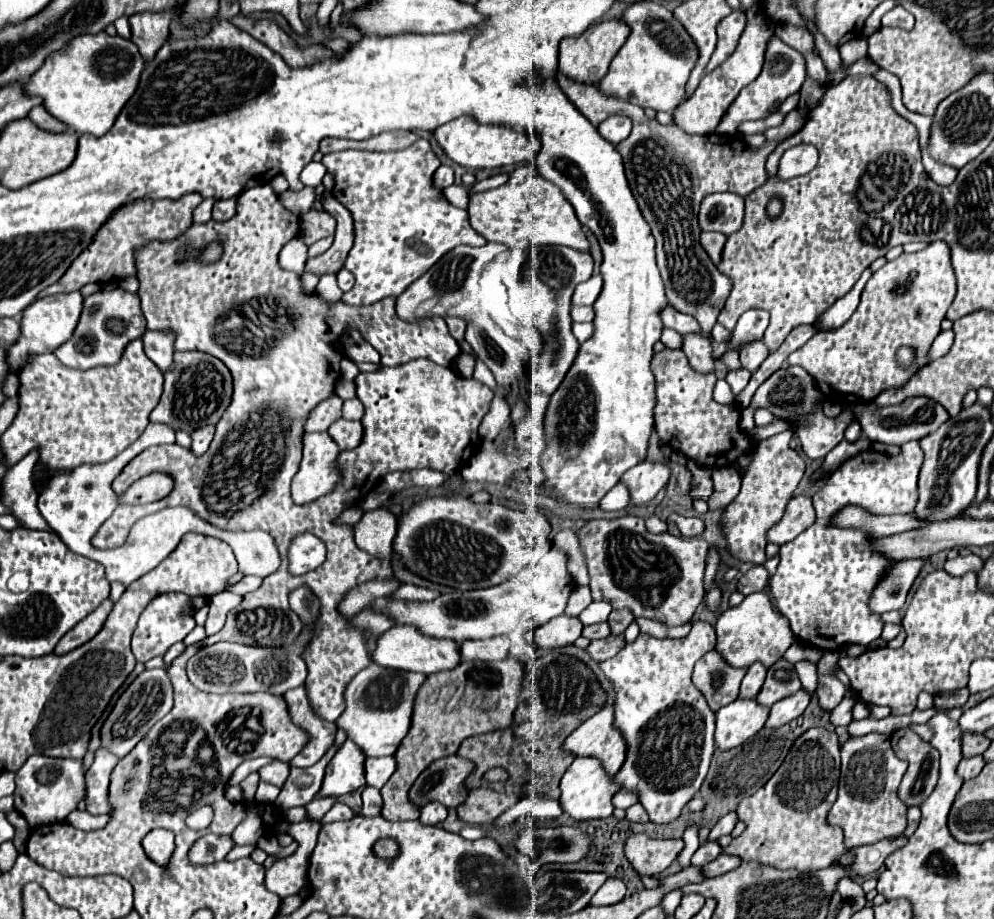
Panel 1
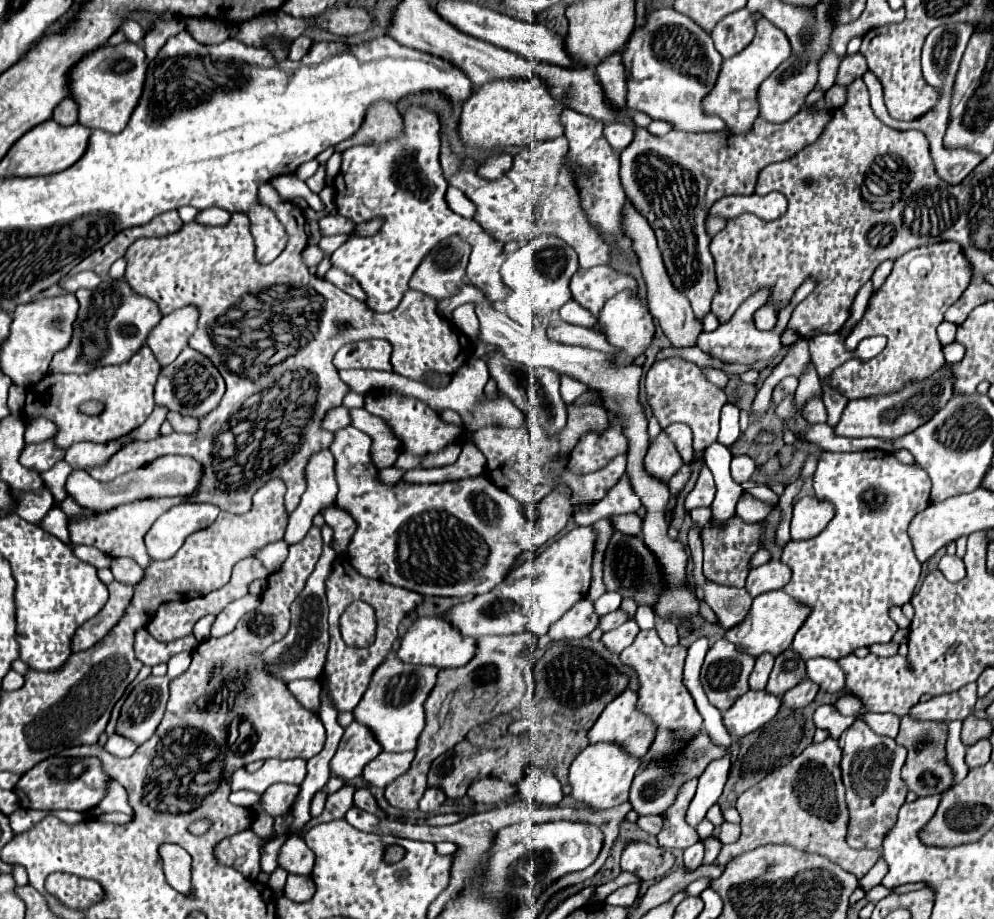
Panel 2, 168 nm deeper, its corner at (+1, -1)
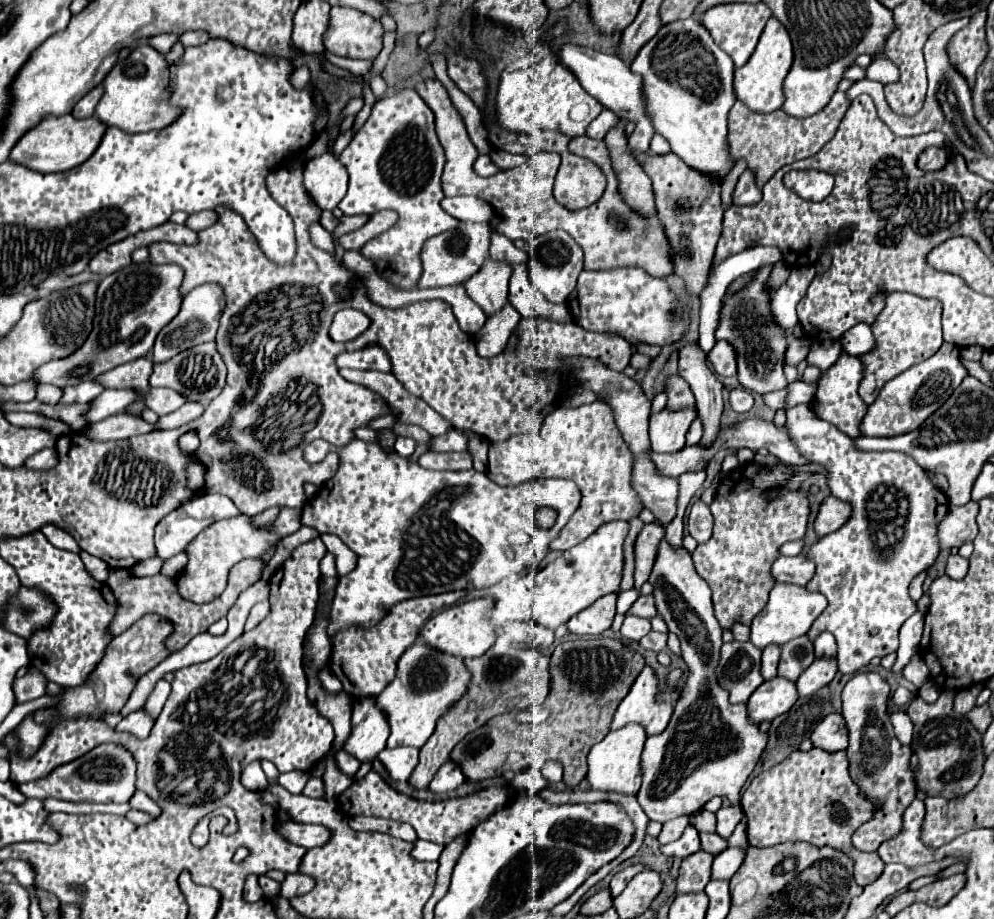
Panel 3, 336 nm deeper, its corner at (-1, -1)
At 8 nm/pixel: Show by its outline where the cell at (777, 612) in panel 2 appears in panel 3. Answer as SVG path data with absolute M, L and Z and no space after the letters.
M775 584L773 590L769 592L769 602L767 606L753 618L751 622L751 636L749 640L757 646L757 648L765 648L769 644L777 644L783 646L803 634L807 634L807 630L811 628L813 620L827 608L827 598L823 594L817 592L807 592L801 586L793 586L793 584Z

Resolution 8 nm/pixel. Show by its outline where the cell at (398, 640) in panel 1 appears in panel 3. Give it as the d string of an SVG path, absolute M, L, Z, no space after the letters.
M491 598L471 600L471 602L449 606L445 610L441 610L435 618L427 620L425 626L421 628L419 636L427 646L431 646L439 652L451 654L451 656L459 656L459 658L483 656L495 642L495 628L489 620L485 620L485 614L491 606L493 606Z

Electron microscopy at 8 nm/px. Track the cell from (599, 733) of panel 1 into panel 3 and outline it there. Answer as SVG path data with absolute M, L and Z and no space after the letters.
M649 666L643 668L629 694L619 704L611 730L623 728L625 724L639 724L645 728L647 736L655 736L663 732L669 724L673 708L669 704L657 704L657 678Z

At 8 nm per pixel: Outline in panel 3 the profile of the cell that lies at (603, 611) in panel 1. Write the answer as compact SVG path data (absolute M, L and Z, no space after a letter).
M627 590L627 592L617 594L617 614L625 614L627 608L631 608L635 598L639 598L637 590Z

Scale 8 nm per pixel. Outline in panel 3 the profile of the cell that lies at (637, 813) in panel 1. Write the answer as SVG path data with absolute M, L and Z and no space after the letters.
M679 816L679 818L675 818L675 820L665 822L663 828L661 828L661 834L657 836L657 840L659 840L661 844L667 844L667 842L671 842L671 840L677 840L677 838L683 834L683 830L685 830L687 824L689 824L689 816Z

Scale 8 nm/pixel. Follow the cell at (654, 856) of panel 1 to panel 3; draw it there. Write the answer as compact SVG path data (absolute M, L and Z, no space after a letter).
M639 862L639 864L631 864L631 866L627 866L627 868L619 870L619 872L613 876L611 884L609 884L613 898L621 894L621 890L627 886L627 882L629 882L629 880L631 880L635 874L639 874L639 872L645 872L645 870L649 870L649 866L647 866L647 864L641 864L641 862Z

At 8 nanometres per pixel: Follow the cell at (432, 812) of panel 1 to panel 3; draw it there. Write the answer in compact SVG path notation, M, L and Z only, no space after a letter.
M445 762L443 768L439 768L439 772L435 774L435 780L429 784L429 790L435 794L453 792L455 788L459 788L463 784L463 780L465 780L465 776L459 772L459 766Z

